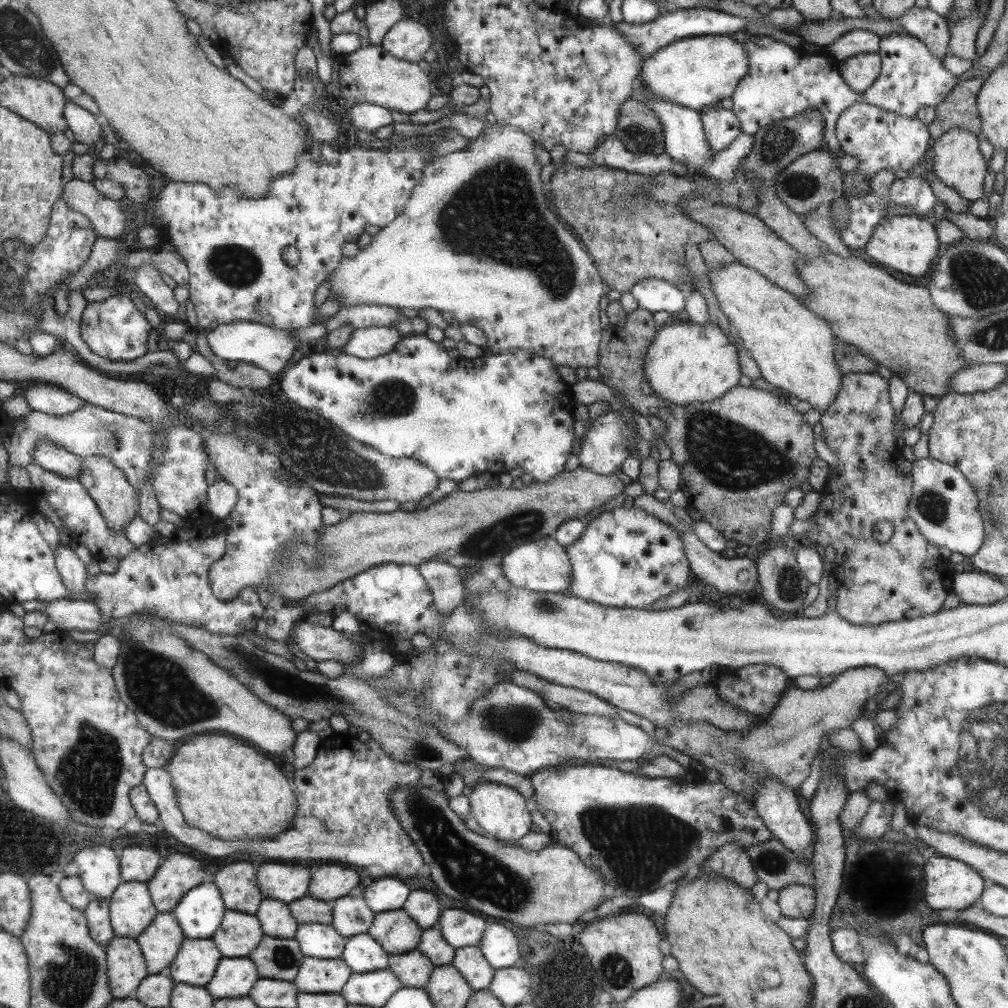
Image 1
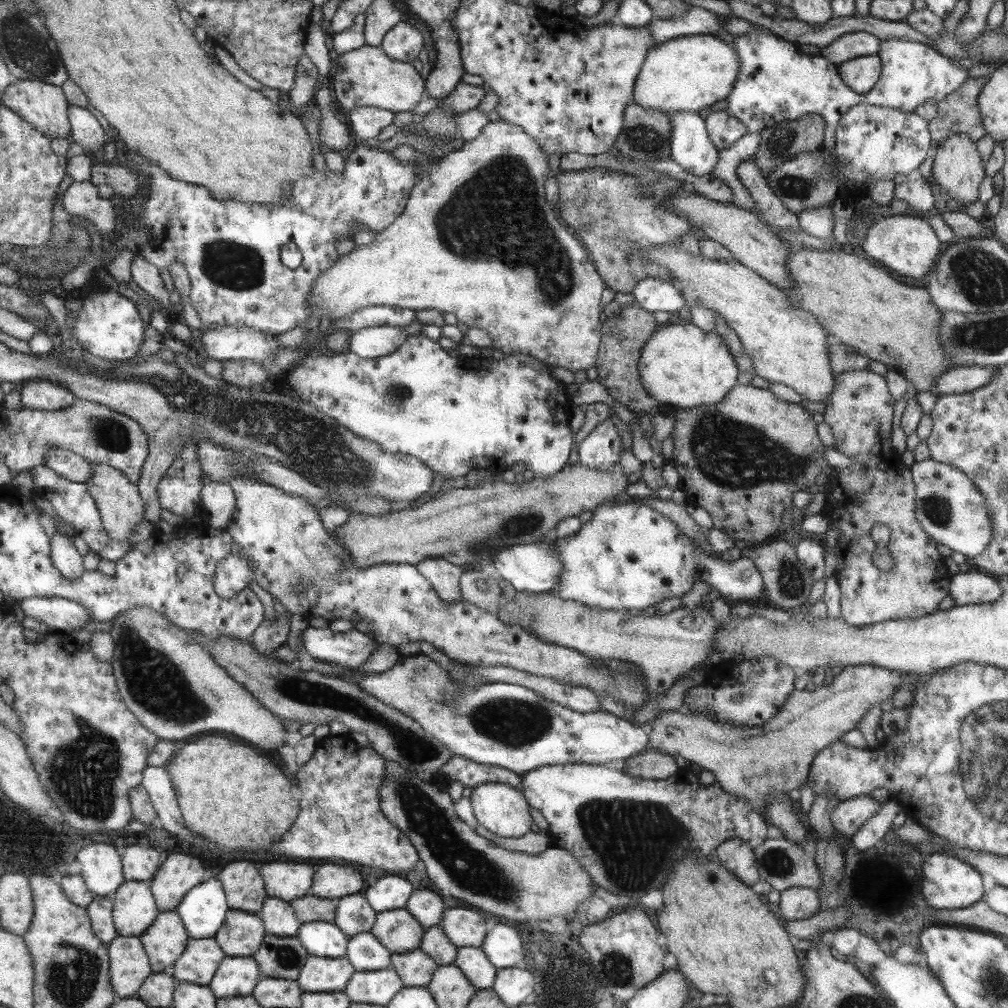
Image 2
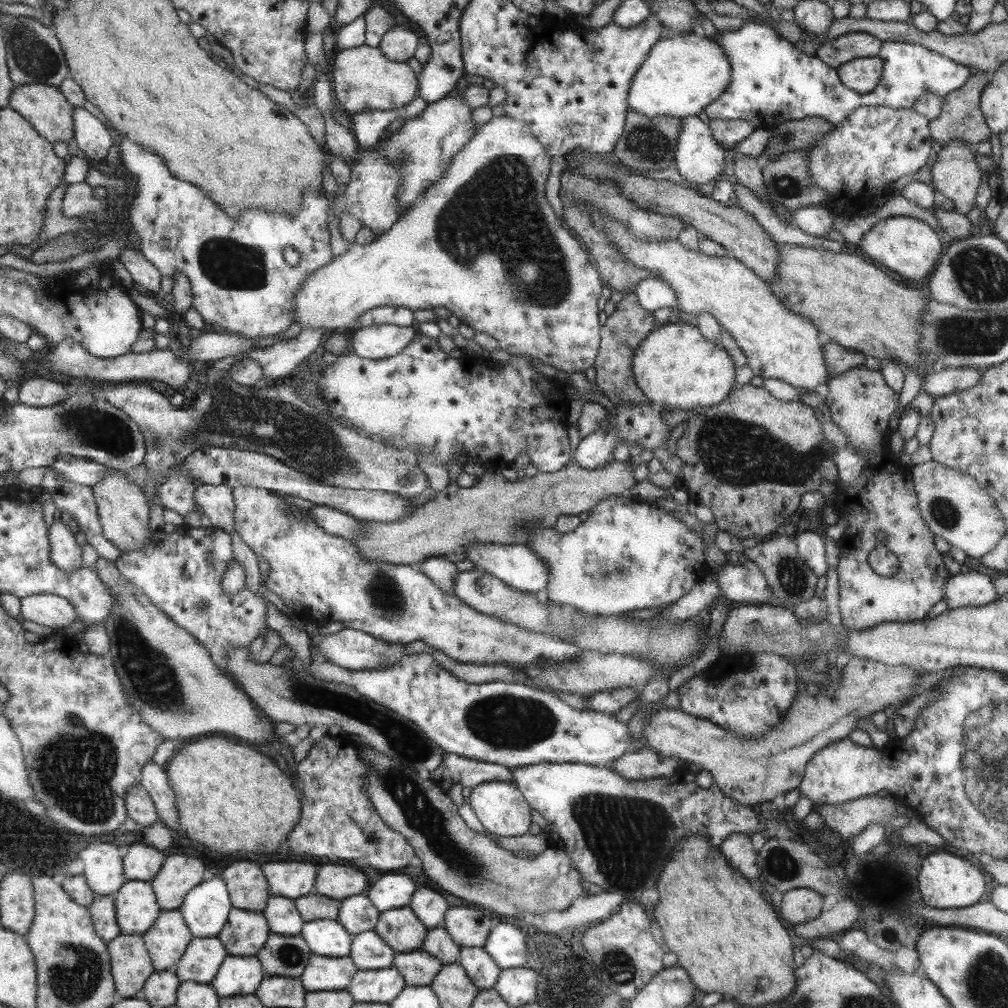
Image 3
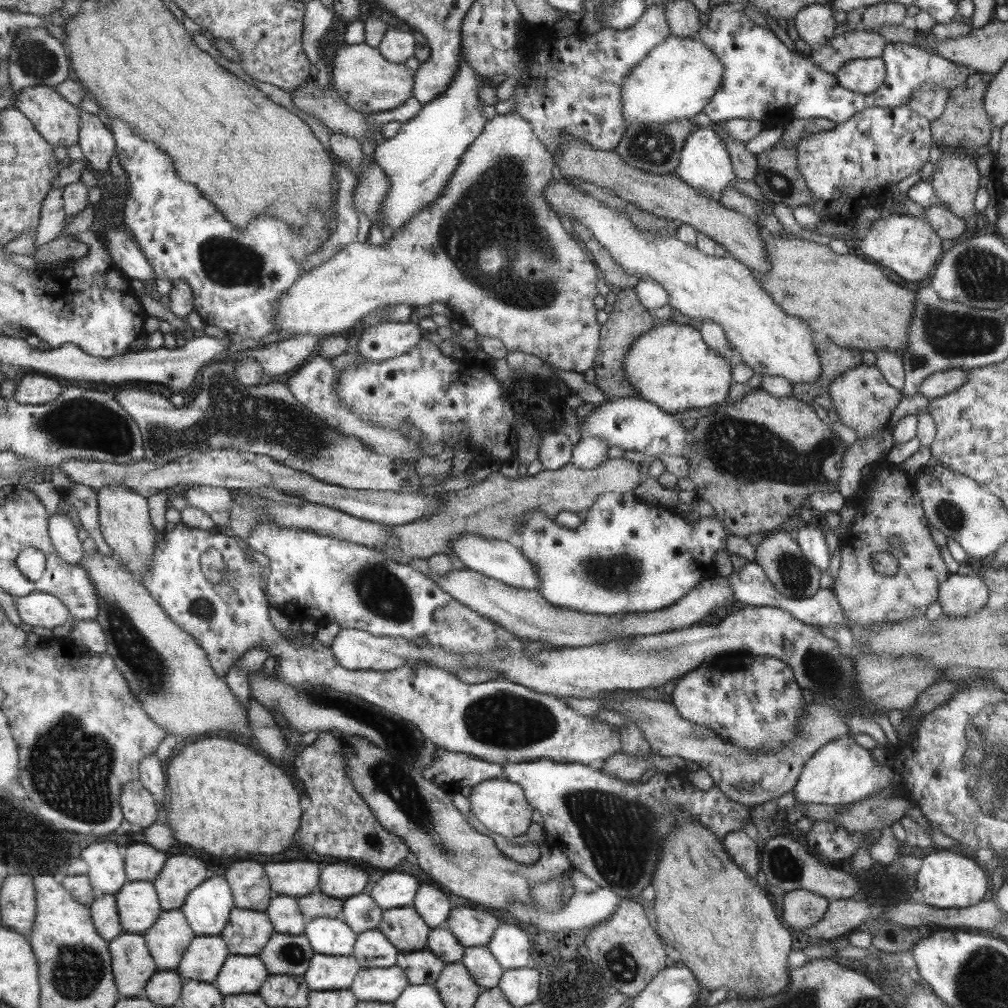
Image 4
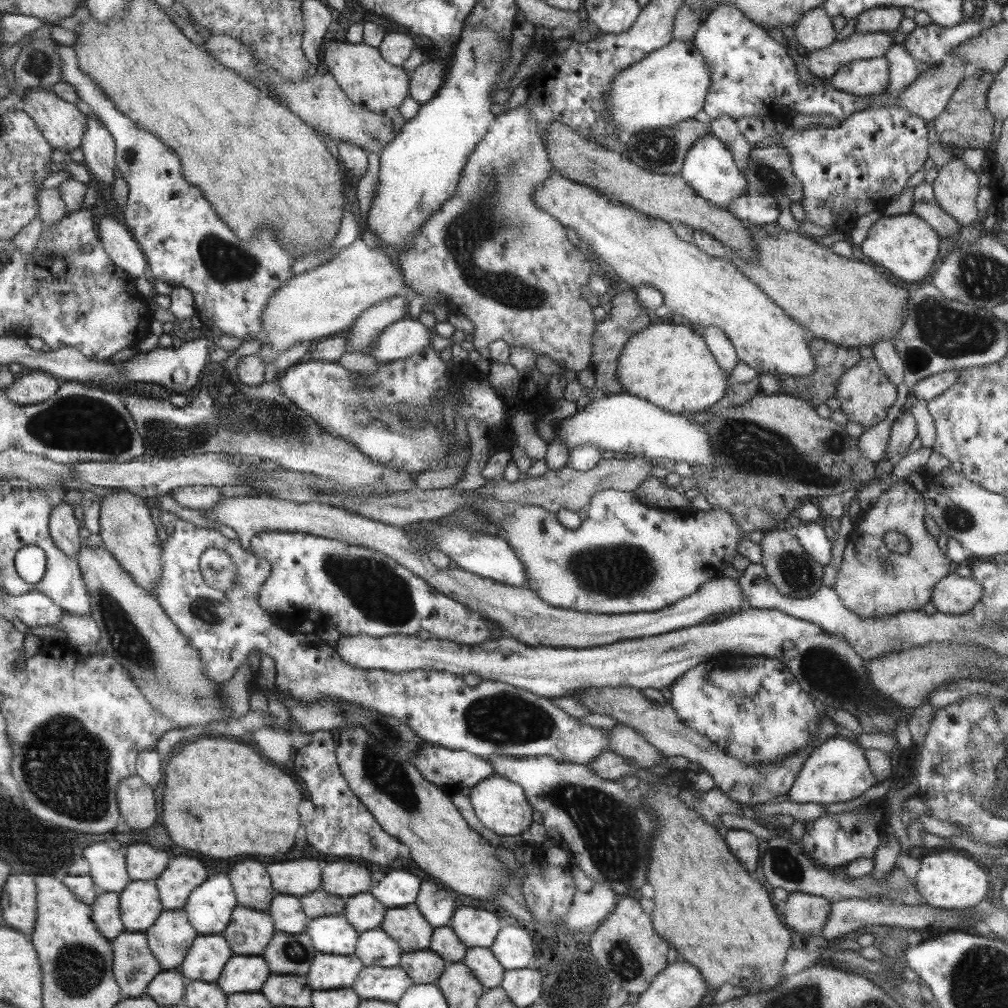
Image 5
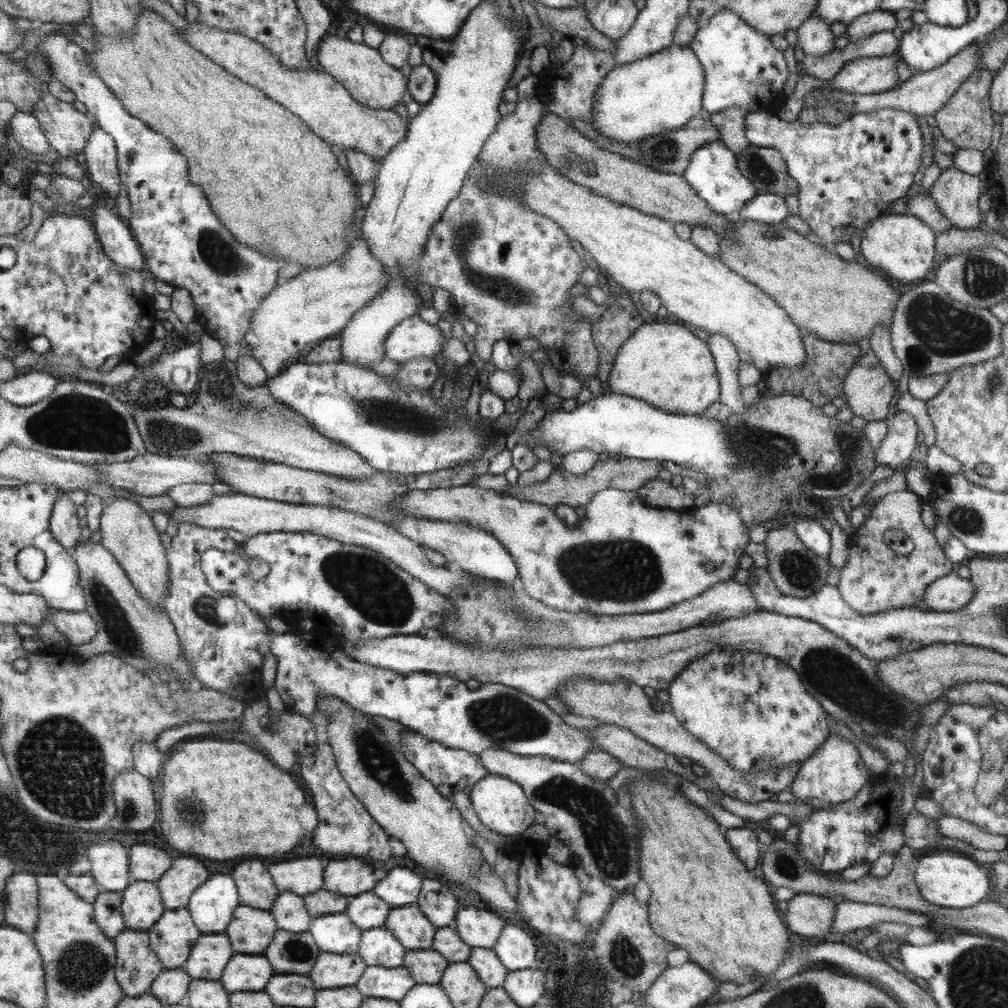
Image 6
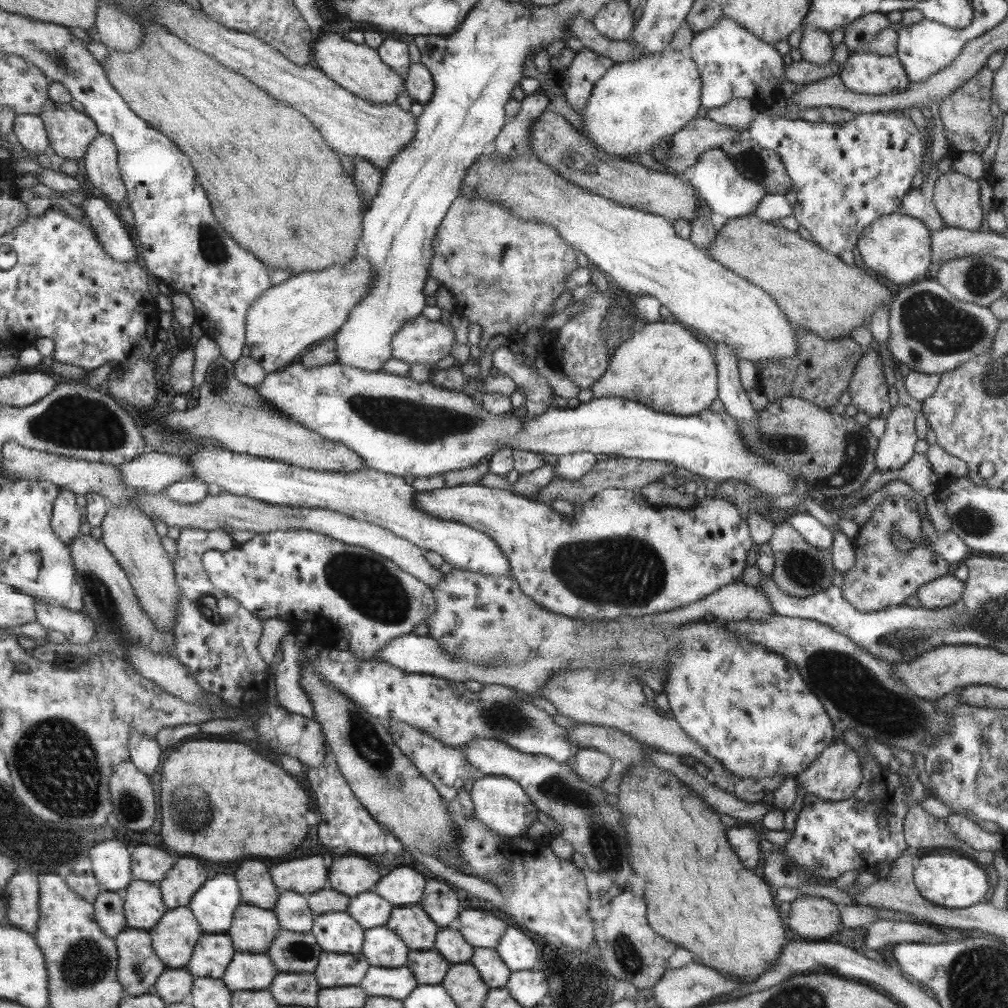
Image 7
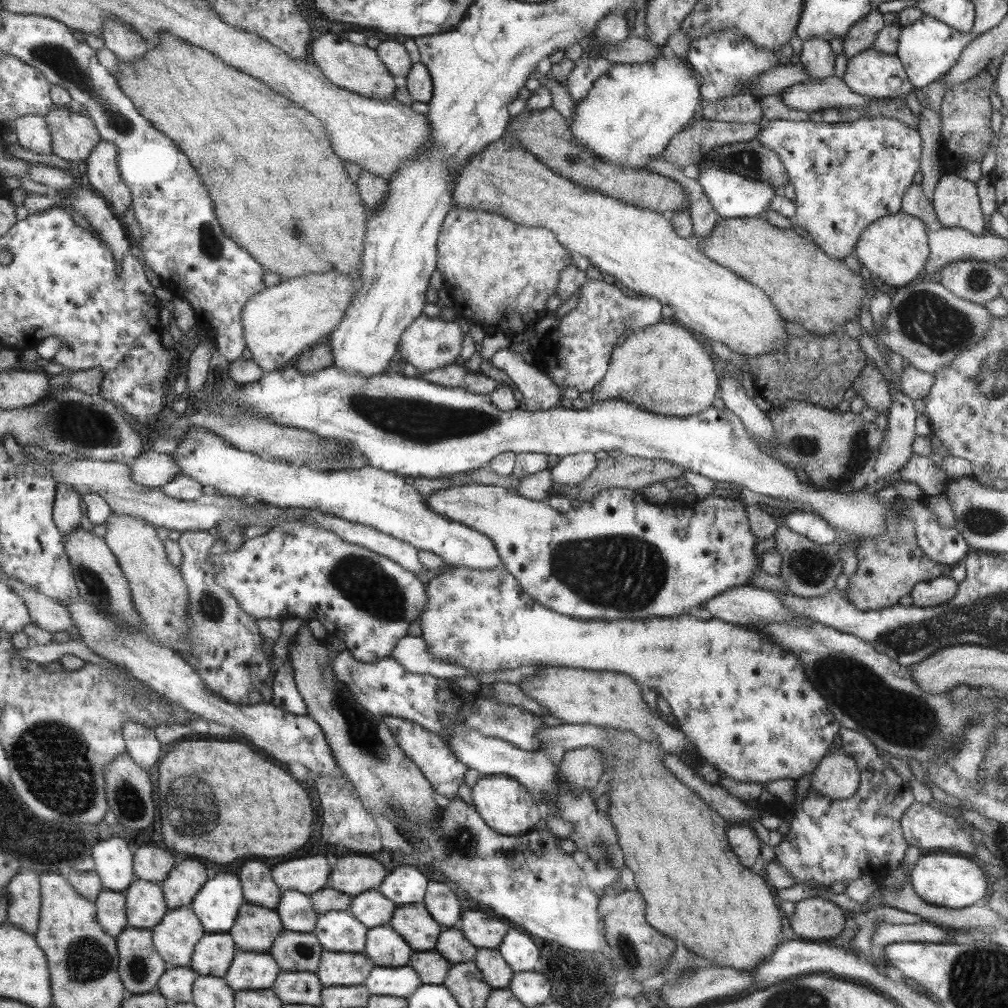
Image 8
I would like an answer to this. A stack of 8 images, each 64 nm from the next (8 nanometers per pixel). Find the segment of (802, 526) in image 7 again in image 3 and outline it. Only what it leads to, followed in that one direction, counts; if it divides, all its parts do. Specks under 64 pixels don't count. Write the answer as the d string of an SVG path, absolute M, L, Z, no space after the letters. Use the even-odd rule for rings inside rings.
M808 529L797 536L795 541L798 554L802 556L808 568L811 568L818 577L826 575L829 569L822 536L822 531L813 532Z

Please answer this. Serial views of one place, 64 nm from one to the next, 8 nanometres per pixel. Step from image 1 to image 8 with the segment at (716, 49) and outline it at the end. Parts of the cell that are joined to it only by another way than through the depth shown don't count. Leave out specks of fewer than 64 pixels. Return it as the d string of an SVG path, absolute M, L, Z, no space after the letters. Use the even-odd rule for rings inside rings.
M678 55L672 58L656 57L654 61L646 63L611 65L608 72L597 78L596 84L589 90L589 96L576 104L575 116L570 119L574 137L590 151L600 155L602 161L648 170L650 161L661 158L674 134L678 134L692 120L696 108L701 104L700 86L692 70L693 66L686 58Z

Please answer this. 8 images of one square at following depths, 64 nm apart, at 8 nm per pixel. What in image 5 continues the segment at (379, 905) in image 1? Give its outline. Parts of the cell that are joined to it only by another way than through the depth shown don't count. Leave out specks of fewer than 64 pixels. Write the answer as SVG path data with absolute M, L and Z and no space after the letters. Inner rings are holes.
M394 870L368 892L387 909L398 909L414 905L418 890L420 890L420 880L412 872Z

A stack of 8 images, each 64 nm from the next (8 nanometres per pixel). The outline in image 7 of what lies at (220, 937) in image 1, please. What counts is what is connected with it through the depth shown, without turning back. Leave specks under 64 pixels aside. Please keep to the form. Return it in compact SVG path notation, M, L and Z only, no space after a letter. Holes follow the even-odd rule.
M244 902L237 909L228 934L233 939L236 952L264 954L279 937L281 929L275 911L247 905Z

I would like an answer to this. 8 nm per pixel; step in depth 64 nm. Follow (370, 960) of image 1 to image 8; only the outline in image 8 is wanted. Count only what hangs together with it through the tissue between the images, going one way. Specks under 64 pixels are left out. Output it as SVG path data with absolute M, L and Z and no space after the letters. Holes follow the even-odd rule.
M389 925L369 929L364 953L378 966L408 965L414 950L406 939L397 933Z

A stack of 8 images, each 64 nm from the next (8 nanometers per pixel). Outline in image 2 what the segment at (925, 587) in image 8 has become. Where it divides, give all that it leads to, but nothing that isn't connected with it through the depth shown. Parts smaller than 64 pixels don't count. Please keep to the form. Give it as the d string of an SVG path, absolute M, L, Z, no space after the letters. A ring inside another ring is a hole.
M978 570L956 573L950 585L954 606L996 602L1003 593L996 577L990 577Z

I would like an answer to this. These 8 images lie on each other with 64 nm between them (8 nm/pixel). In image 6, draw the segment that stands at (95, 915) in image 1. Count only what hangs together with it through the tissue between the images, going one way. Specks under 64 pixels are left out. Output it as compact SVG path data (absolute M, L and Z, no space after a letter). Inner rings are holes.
M105 890L95 902L98 924L110 938L115 940L129 929L124 916L124 897L124 893Z

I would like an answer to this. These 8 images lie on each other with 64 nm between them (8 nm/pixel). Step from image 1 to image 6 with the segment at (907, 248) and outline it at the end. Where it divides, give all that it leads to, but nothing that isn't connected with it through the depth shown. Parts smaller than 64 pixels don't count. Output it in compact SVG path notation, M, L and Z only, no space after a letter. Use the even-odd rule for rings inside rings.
M906 213L882 215L865 228L861 243L862 256L872 266L884 270L888 276L900 282L914 282L924 278L934 264L936 256L934 240L937 240L934 232L933 228L913 215Z

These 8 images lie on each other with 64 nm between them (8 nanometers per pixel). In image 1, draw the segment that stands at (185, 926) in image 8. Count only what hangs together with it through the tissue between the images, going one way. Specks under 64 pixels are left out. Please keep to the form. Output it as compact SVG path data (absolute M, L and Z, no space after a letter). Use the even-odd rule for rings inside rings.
M171 911L158 912L156 920L136 938L149 964L149 974L166 973L185 944L185 931Z

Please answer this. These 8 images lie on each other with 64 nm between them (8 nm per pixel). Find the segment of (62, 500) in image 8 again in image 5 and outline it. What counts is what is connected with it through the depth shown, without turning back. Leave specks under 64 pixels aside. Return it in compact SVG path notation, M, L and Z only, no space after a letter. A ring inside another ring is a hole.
M62 502L53 512L51 532L57 544L72 557L78 558L83 548L83 538L80 536L79 508L69 502Z

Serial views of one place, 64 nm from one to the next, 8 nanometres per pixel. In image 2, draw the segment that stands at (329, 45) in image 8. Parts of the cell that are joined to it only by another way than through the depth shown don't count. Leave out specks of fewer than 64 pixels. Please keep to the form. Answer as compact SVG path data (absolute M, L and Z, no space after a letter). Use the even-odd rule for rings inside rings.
M364 45L334 61L338 76L333 79L334 92L340 105L348 110L358 107L378 107L390 112L410 112L426 95L428 83L425 76L411 63L390 58L382 47Z

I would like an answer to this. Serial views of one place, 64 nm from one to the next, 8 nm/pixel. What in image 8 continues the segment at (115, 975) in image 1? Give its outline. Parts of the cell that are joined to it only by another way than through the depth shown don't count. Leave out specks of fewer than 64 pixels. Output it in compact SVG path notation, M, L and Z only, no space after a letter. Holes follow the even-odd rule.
M129 926L118 937L118 940L121 955L121 975L125 980L127 990L130 994L155 992L158 981L161 980L162 976L165 976L169 967L153 944L153 931Z

